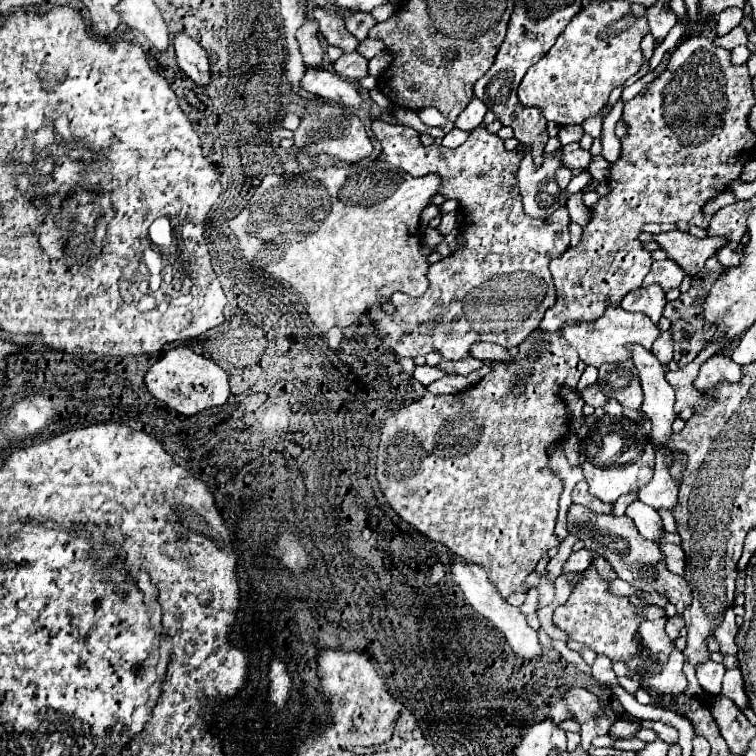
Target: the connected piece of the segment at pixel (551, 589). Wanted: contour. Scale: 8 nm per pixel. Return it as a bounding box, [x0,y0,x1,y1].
[538,571,555,607]

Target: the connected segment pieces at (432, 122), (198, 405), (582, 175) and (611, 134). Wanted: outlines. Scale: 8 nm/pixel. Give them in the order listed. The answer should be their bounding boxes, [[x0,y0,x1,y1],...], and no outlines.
[[418,107,454,133],[144,347,230,415],[566,169,592,197],[601,99,624,163]]

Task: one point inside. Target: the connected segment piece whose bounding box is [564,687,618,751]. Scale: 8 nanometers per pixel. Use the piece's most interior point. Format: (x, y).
(595, 715)

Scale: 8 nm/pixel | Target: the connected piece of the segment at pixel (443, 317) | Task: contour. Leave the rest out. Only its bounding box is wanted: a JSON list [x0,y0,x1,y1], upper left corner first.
[372,119,570,359]

